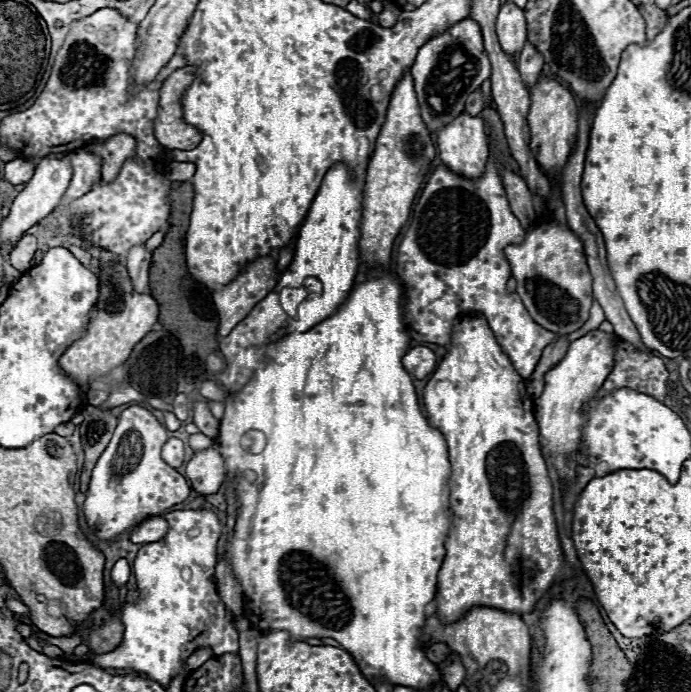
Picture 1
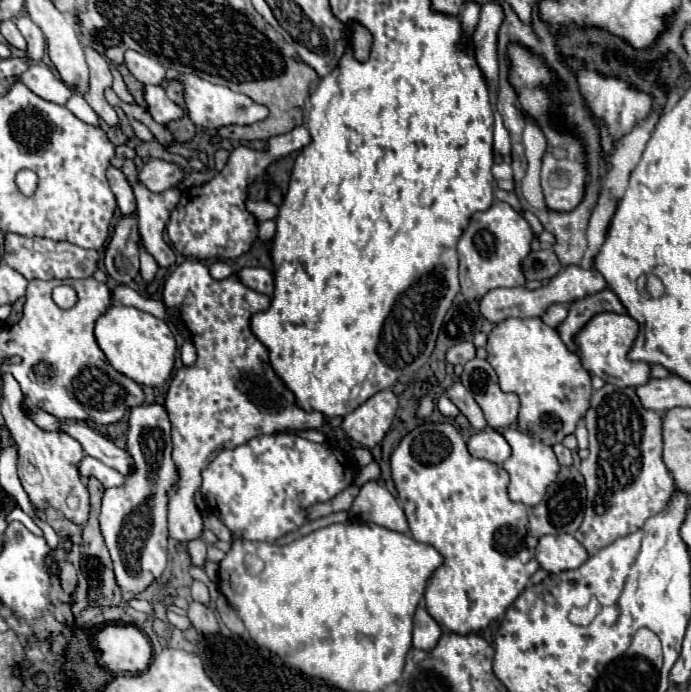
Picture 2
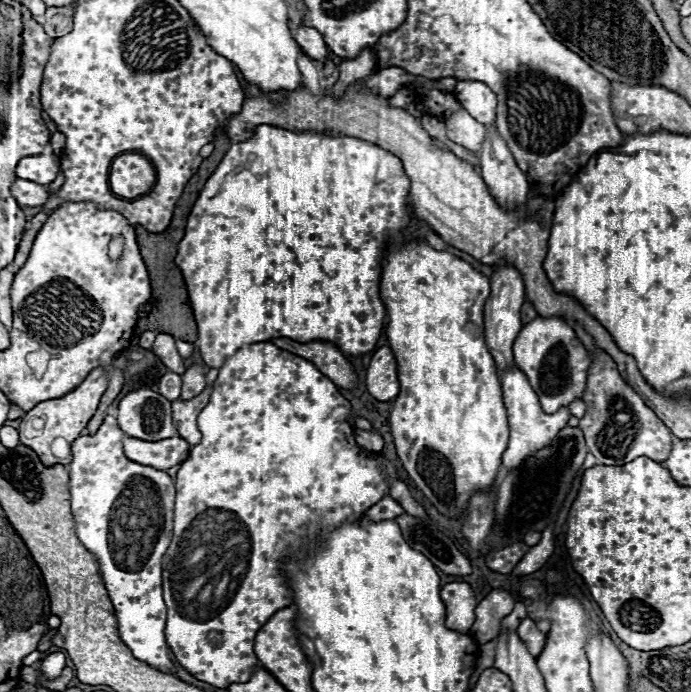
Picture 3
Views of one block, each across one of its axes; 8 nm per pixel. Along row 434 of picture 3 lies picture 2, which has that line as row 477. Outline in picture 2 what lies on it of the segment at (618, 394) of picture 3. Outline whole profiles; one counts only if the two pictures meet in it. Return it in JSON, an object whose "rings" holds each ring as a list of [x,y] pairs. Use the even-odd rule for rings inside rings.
{"rings":[[[606,384],[604,388],[596,390],[586,412],[586,428],[590,432],[590,448],[588,458],[580,462],[580,472],[586,480],[588,502],[584,522],[574,532],[574,538],[588,550],[590,556],[594,556],[598,550],[612,544],[614,540],[640,530],[650,516],[666,508],[670,494],[674,492],[674,478],[662,460],[662,414],[646,410],[634,388],[618,388],[614,384]],[[614,448],[624,448],[620,458],[612,456]]]}

